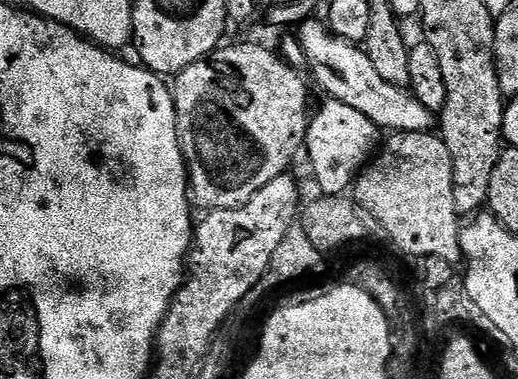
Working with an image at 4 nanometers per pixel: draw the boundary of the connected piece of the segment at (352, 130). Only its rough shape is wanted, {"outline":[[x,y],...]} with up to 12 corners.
{"outline":[[327,97],[304,150],[325,197],[347,193],[382,135]]}

